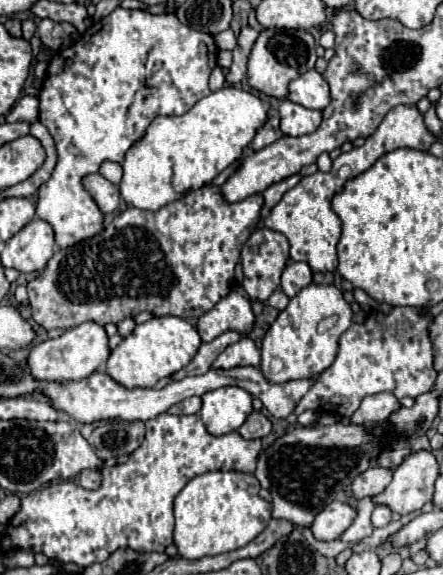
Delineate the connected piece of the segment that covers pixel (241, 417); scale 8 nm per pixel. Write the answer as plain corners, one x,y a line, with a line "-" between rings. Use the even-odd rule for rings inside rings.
231,385
205,393
201,401
203,407
199,415
211,435
227,435
237,431
253,411
251,395
245,389

